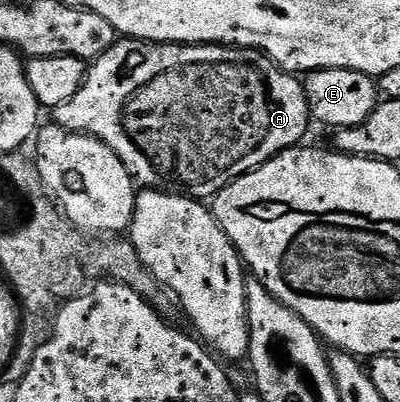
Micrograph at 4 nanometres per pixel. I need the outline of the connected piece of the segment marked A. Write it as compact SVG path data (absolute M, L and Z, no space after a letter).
M120 39L110 47L101 57L91 62L84 78L84 86L70 99L70 103L62 103L54 111L55 124L61 125L71 133L87 133L90 137L97 137L126 167L137 186L146 189L159 189L161 193L178 193L181 197L197 199L212 199L222 192L231 181L236 181L246 175L251 169L265 165L272 157L277 157L287 149L299 146L304 132L310 126L308 100L304 94L304 82L299 76L281 69L275 61L260 52L259 49L241 49L231 45L166 45L155 41L137 41L135 39Z

